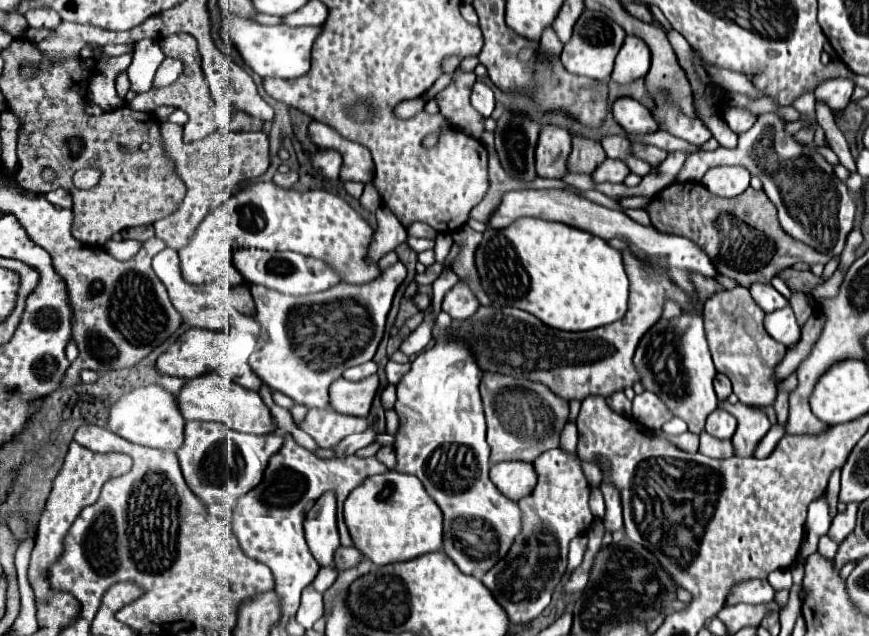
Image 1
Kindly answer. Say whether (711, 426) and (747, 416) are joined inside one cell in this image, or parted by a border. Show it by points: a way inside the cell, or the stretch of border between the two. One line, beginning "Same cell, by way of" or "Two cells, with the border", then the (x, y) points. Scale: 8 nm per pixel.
Two cells, with the border (719, 408), (725, 409), (726, 411), (728, 411), (728, 413), (731, 413), (732, 415), (736, 416), (737, 429), (731, 440)

